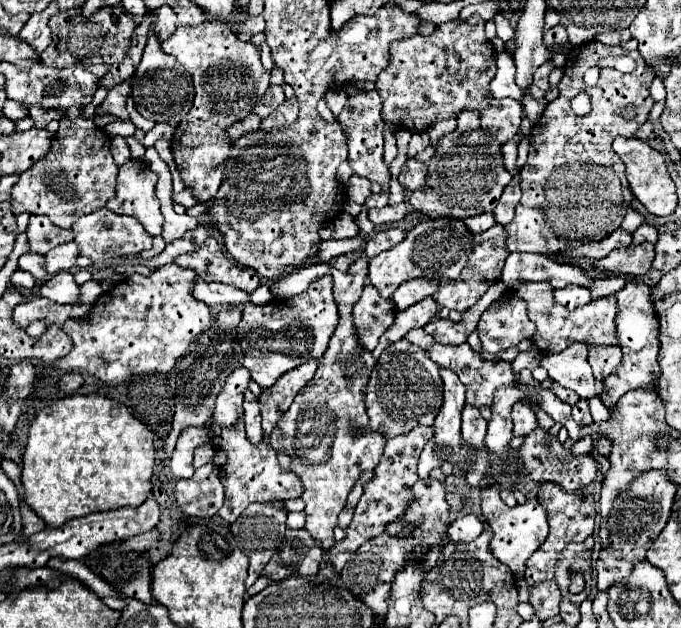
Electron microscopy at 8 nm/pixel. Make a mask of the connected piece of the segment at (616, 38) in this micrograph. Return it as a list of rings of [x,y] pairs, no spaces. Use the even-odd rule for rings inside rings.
[[[620,31],[598,33],[594,39],[600,41],[600,43],[604,43],[604,45],[616,46],[622,42],[622,33],[620,33]]]

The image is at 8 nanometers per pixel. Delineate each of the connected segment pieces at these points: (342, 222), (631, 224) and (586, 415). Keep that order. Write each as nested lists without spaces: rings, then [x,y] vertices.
[[[342,213],[342,217],[336,219],[338,227],[334,229],[332,233],[332,239],[350,239],[350,237],[356,237],[356,223],[350,215]]]
[[[630,209],[630,211],[626,213],[624,221],[622,221],[622,227],[624,227],[624,231],[634,233],[634,229],[638,229],[642,223],[644,223],[644,215],[638,213],[638,211],[634,211],[634,209]]]
[[[580,399],[574,407],[572,407],[572,419],[580,425],[590,425],[592,417],[590,417],[590,409],[588,409],[588,401]]]

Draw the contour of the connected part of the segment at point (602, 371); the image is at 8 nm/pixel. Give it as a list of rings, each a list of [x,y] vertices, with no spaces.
[[[588,347],[590,349],[590,365],[596,381],[604,381],[622,361],[620,347]]]

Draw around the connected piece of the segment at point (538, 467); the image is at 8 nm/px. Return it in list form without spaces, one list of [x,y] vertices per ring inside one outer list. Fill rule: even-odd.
[[[534,429],[530,435],[526,435],[522,447],[518,449],[518,457],[520,457],[520,461],[524,461],[524,465],[522,465],[524,477],[528,477],[534,483],[546,483],[546,481],[558,483],[566,491],[578,491],[578,489],[584,489],[586,485],[590,485],[598,473],[598,463],[594,461],[594,457],[588,453],[575,455],[570,449],[560,445],[558,439],[554,439],[552,445],[544,445],[546,435],[548,435],[548,431]]]

